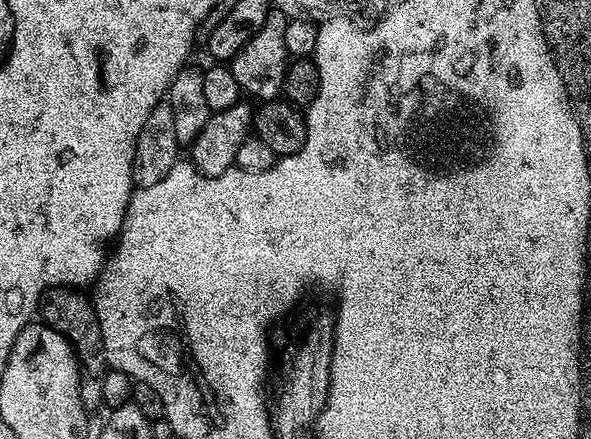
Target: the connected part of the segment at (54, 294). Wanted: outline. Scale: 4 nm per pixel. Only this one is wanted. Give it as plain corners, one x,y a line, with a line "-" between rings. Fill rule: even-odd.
49,288
44,293
38,309
38,316
45,324
49,324
58,334
62,334
76,354
76,362
80,366
80,397
85,408
96,410
103,405
102,380
104,373
109,371
108,359
104,357
104,339
100,323
96,317
93,301
88,300
76,290

